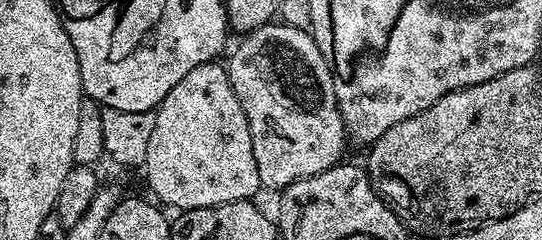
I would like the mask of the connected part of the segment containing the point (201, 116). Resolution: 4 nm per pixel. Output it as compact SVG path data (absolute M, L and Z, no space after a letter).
M213 61L193 68L193 72L185 75L169 92L169 96L165 96L155 114L156 124L149 141L145 169L147 186L164 207L176 206L174 209L182 212L193 208L209 208L217 204L245 202L254 199L255 193L260 193L249 120L241 108L237 92L233 92L226 65Z

